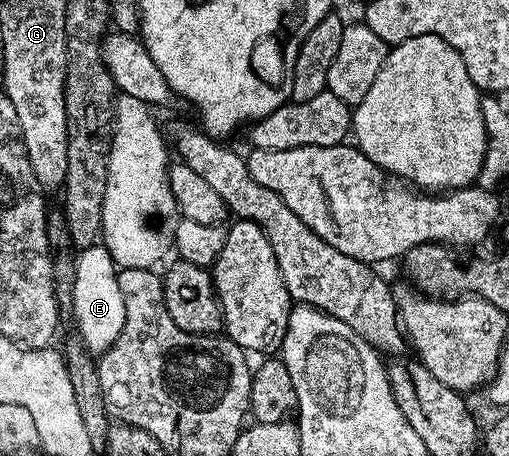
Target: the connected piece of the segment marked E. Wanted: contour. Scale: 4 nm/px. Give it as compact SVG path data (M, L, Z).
M101 243L89 245L77 254L73 324L78 325L77 336L82 338L83 345L94 355L105 353L116 335L120 335L120 327L124 327L124 295L120 295L118 269L112 255Z

